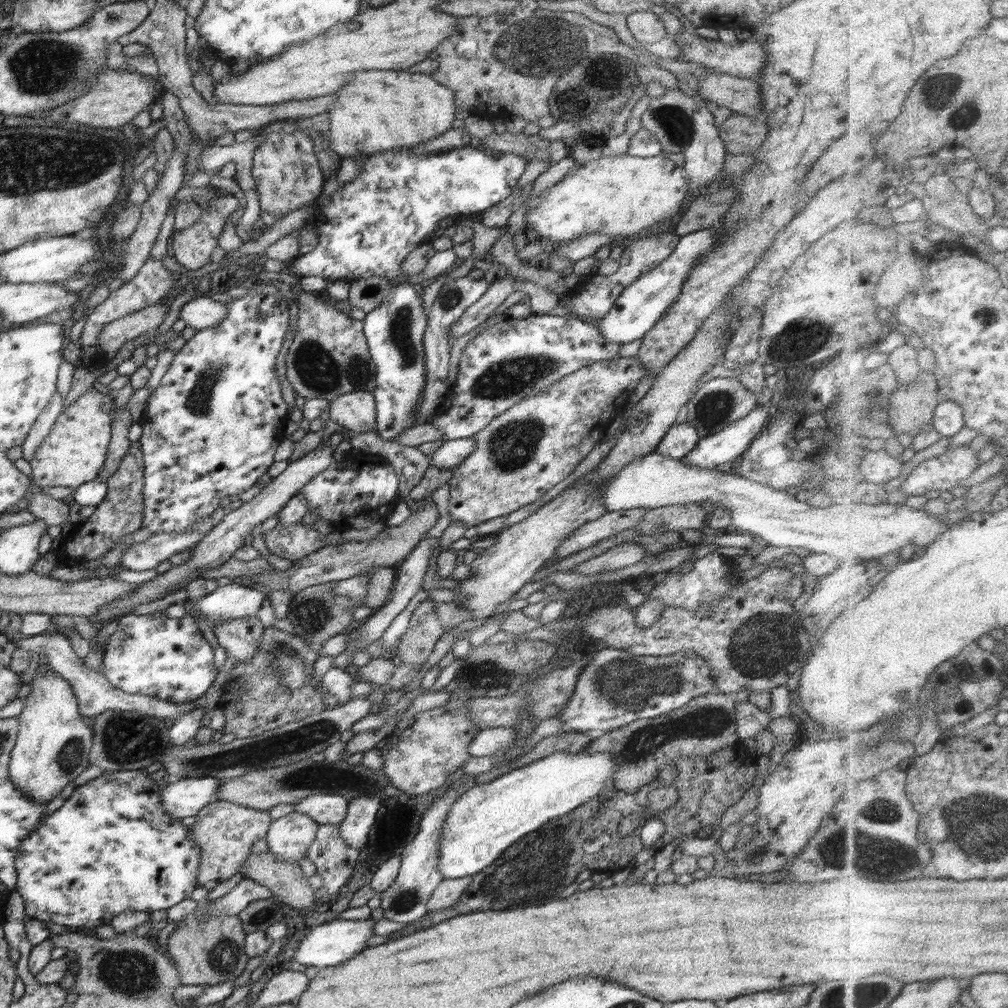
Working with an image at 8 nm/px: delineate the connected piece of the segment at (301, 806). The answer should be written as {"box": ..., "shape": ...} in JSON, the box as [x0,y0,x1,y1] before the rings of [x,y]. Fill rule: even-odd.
{"box":[295,795,349,825],"shape":[[[340,795],[307,796],[295,804],[295,811],[307,814],[319,825],[340,824],[347,813],[349,800]]]}

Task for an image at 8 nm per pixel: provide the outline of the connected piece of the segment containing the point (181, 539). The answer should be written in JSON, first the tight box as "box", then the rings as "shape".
{"box":[120,516,213,572],"shape":[[[211,516],[197,520],[193,528],[182,534],[160,533],[126,548],[120,558],[123,570],[144,572],[157,568],[160,563],[175,554],[194,548],[211,529],[210,526],[213,526]]]}

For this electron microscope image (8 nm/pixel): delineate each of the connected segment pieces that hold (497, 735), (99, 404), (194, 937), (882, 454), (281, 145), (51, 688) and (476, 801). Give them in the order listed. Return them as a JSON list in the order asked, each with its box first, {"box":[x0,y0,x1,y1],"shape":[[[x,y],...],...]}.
[{"box":[469,728,519,757],"shape":[[[514,728],[480,729],[470,742],[469,753],[473,757],[496,756],[501,750],[511,748],[517,742],[517,738],[519,736]]]},{"box":[30,387,113,489],"shape":[[[92,387],[58,415],[50,434],[43,440],[34,458],[30,460],[31,478],[40,488],[57,487],[75,489],[94,480],[104,466],[111,441],[111,411],[113,397]]]},{"box":[167,902,249,985],"shape":[[[202,902],[188,918],[179,922],[167,942],[167,953],[175,962],[182,985],[233,982],[244,972],[249,956],[245,953],[242,921],[237,916],[207,916]]]},{"box":[862,449,904,484],"shape":[[[886,449],[871,451],[862,464],[862,471],[865,480],[882,484],[898,478],[904,470],[904,463],[902,458],[894,457]]]},{"box":[252,128,325,218],"shape":[[[304,128],[292,132],[274,132],[264,136],[264,141],[256,147],[252,163],[253,179],[258,193],[258,204],[263,212],[274,214],[282,218],[286,214],[302,207],[310,206],[314,200],[321,196],[325,186],[324,174],[318,165],[318,158],[314,154],[314,144],[310,137],[304,133]]]},{"box":[9,669,94,802],"shape":[[[48,669],[44,675],[36,677],[29,685],[31,692],[24,699],[22,713],[17,716],[19,718],[17,740],[9,752],[9,777],[13,785],[32,800],[50,802],[90,765],[89,754],[94,733],[88,718],[78,709],[78,699],[74,697],[70,682],[58,676],[52,669]]]},{"box":[438,752,617,878],"shape":[[[555,752],[500,775],[489,783],[475,784],[452,805],[442,827],[438,868],[444,878],[478,874],[522,836],[546,824],[546,820],[564,816],[601,790],[612,789],[617,771],[613,760],[614,755],[609,752]]]}]

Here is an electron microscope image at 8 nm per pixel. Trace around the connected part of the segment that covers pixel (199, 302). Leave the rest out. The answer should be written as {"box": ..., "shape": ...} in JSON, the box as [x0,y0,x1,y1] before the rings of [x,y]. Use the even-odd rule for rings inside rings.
{"box":[179,297,227,330],"shape":[[[198,297],[188,301],[182,308],[179,318],[186,321],[187,326],[198,330],[206,330],[220,324],[227,317],[227,308],[211,297]]]}

